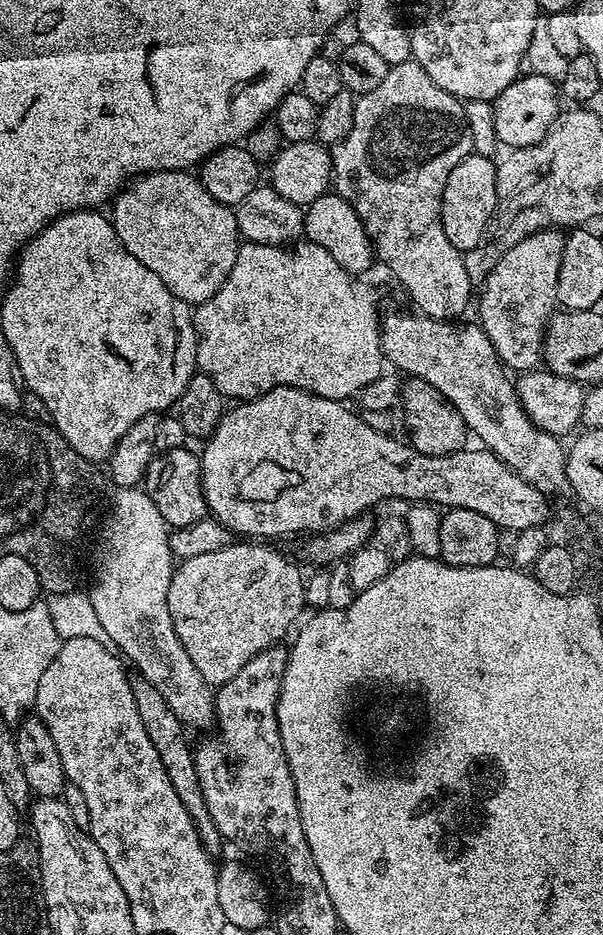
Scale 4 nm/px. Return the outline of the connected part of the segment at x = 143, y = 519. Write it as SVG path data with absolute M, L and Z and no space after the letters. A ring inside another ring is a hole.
M143 487L122 488L115 494L117 496L108 508L108 517L105 518L104 525L100 528L100 537L96 540L96 553L92 556L92 589L88 588L86 593L103 626L106 626L107 633L113 638L119 655L129 665L132 663L138 670L136 672L166 698L167 705L174 710L182 724L189 729L211 729L216 718L213 685L205 682L190 654L186 654L170 618L168 595L174 571L174 557L168 541L168 524L162 514L158 514L158 506L150 502Z

